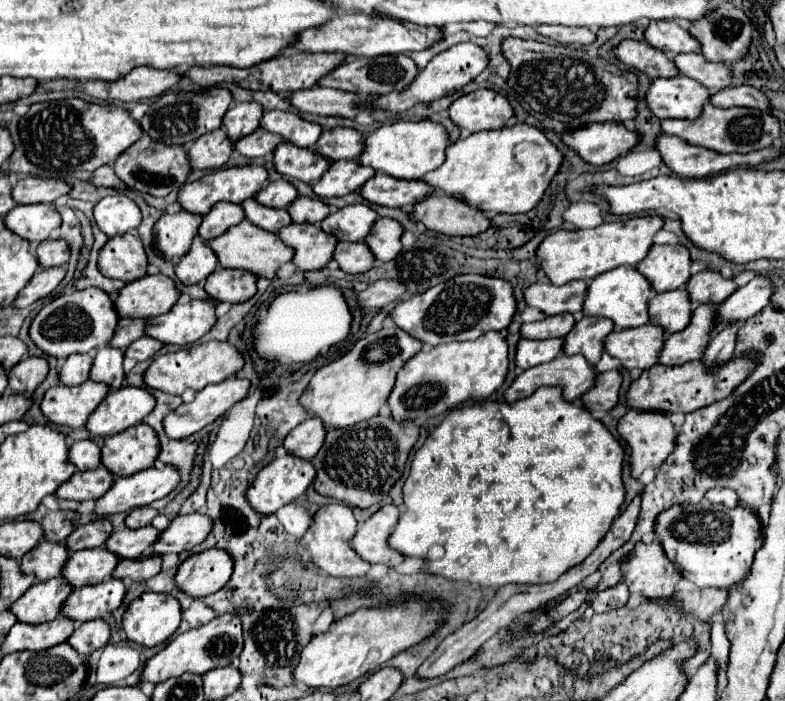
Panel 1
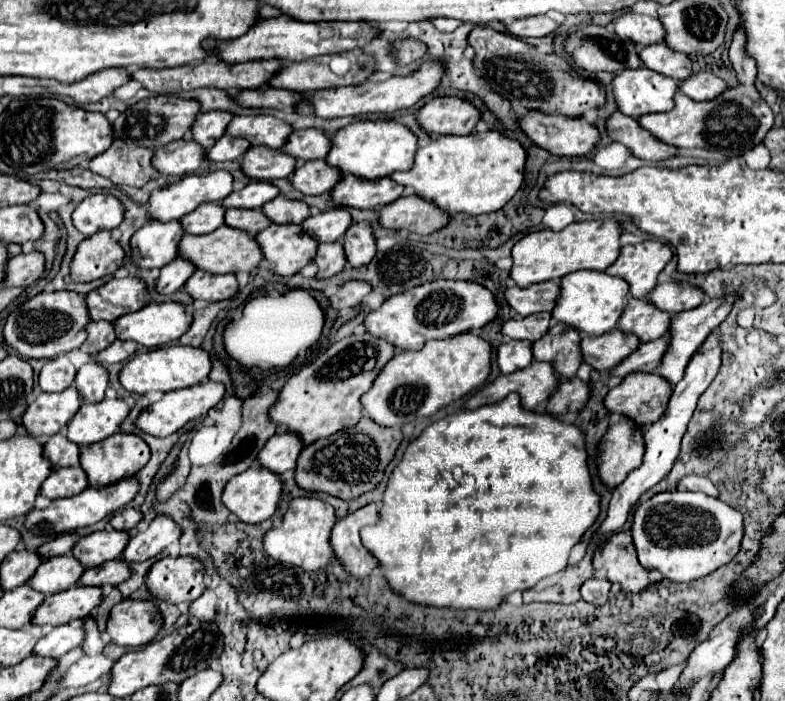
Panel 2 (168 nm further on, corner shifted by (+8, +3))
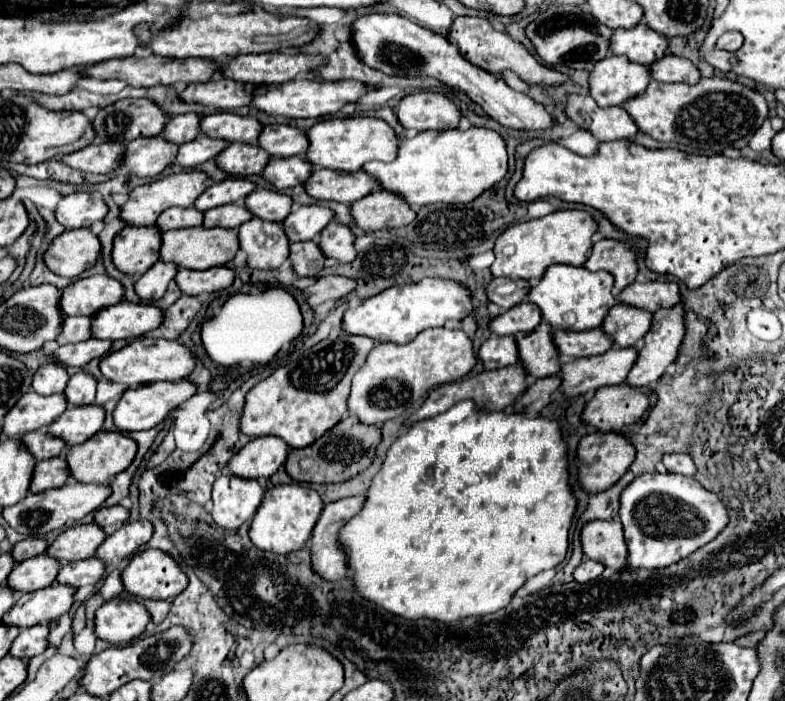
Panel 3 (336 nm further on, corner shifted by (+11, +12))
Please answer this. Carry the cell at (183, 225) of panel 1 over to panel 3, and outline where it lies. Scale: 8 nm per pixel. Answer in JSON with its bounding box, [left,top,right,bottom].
[113,226,161,276]

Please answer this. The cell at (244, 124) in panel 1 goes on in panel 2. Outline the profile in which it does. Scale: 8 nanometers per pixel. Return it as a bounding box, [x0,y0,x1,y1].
[192,111,232,147]

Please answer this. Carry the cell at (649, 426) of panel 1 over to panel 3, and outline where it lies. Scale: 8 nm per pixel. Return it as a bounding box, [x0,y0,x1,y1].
[577,432,633,494]

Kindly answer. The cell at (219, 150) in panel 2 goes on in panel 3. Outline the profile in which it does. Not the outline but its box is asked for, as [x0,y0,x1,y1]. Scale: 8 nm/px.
[175,134,227,168]

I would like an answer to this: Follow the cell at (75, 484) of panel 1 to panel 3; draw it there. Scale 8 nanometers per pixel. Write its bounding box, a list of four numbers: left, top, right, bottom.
[29,456,69,494]

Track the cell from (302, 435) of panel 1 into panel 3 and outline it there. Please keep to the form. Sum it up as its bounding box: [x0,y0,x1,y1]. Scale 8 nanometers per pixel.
[227,438,289,478]

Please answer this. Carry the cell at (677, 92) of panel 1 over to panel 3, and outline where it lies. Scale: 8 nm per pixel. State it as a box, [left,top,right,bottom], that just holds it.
[589,56,649,108]

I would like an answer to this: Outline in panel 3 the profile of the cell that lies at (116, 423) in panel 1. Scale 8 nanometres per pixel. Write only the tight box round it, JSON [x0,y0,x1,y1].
[49,404,105,448]

